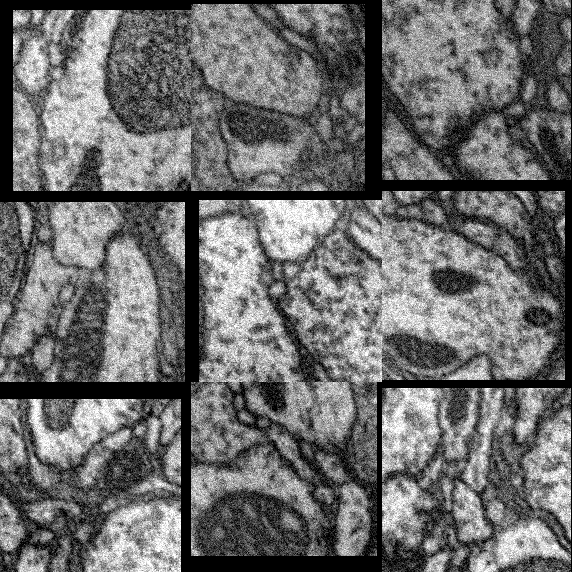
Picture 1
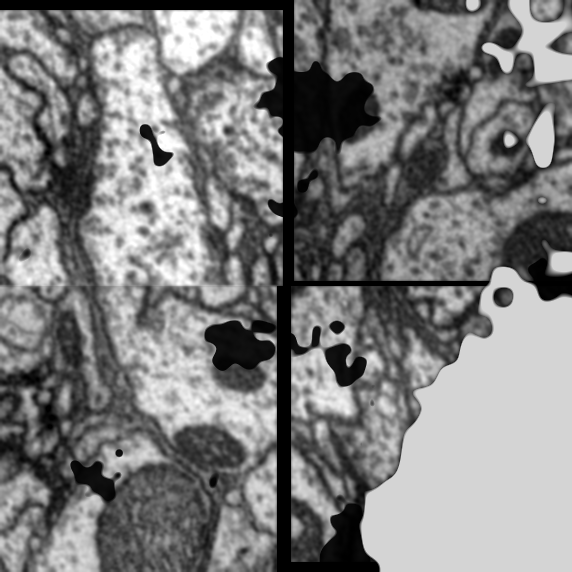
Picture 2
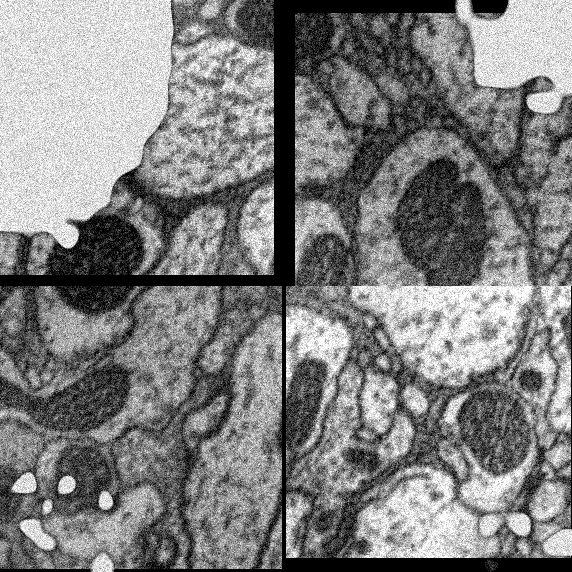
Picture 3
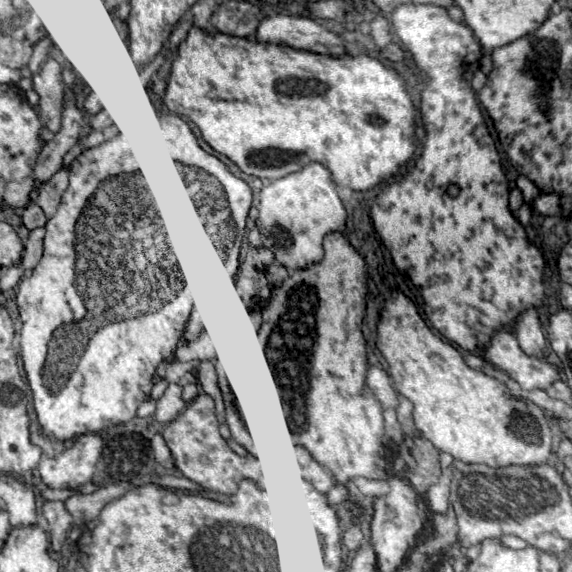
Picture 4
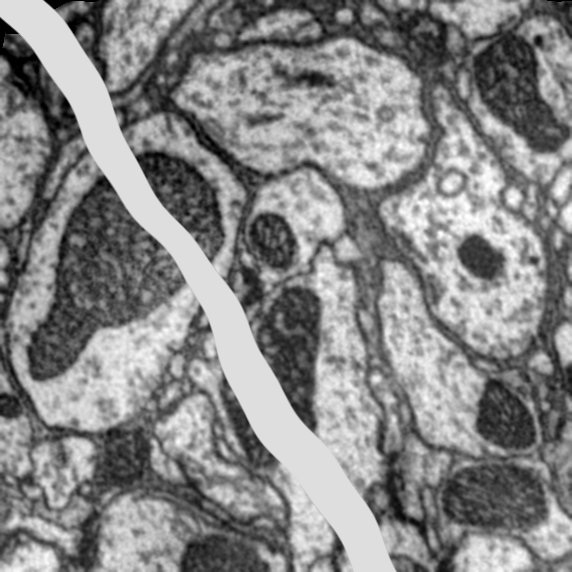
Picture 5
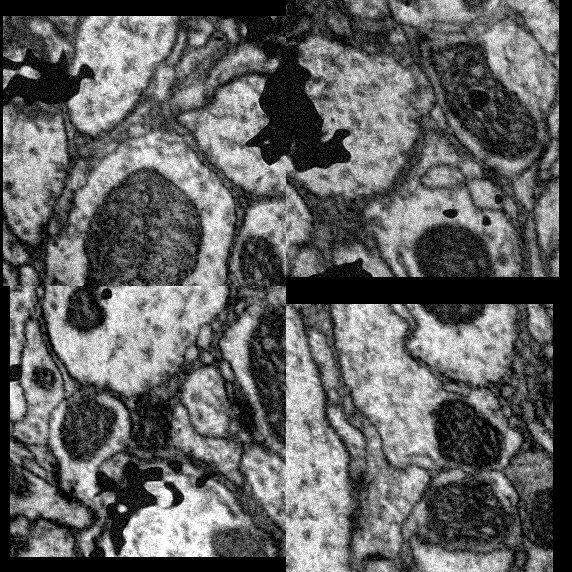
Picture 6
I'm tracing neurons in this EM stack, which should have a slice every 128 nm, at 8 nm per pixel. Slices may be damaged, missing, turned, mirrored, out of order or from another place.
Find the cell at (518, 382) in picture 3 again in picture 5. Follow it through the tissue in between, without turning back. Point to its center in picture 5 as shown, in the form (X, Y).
(6, 451)

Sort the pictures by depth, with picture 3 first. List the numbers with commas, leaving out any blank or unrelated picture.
3, 6, 5, 4, 1, 2

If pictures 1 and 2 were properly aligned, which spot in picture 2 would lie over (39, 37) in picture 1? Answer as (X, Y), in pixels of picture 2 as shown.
(16, 504)

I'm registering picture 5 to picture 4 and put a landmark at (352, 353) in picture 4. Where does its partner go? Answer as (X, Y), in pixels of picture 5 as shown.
(357, 346)

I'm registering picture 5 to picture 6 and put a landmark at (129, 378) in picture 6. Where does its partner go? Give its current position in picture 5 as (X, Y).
(99, 407)

